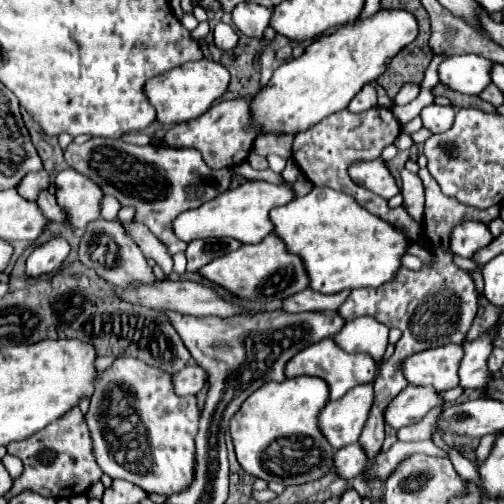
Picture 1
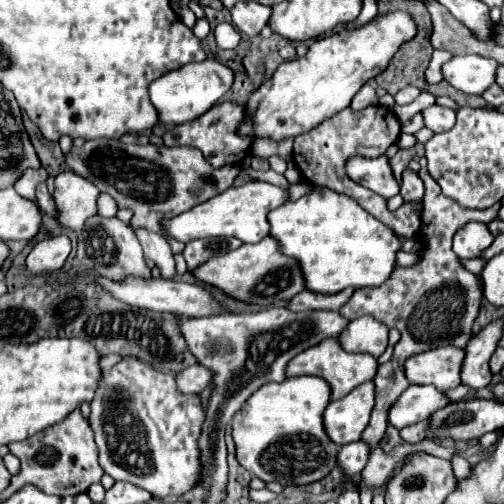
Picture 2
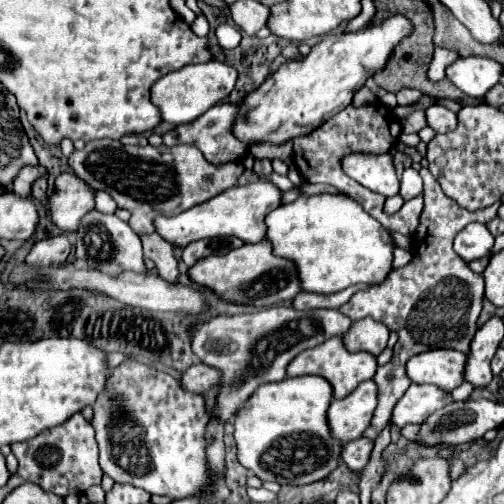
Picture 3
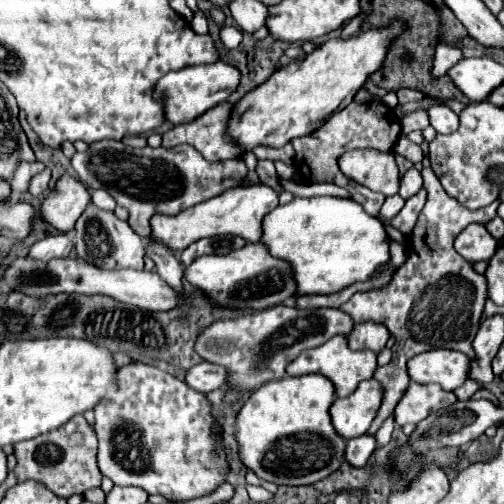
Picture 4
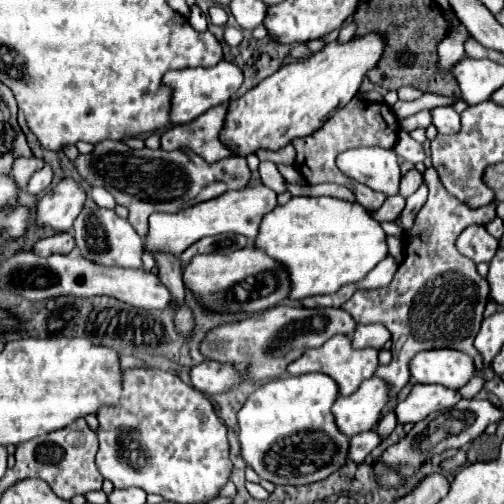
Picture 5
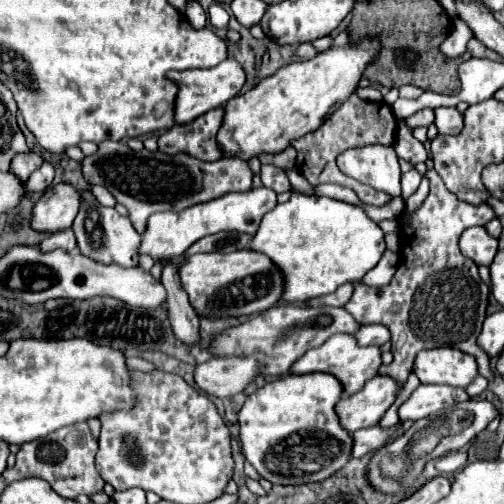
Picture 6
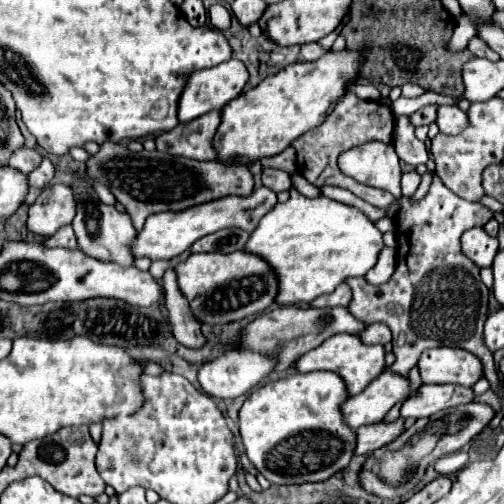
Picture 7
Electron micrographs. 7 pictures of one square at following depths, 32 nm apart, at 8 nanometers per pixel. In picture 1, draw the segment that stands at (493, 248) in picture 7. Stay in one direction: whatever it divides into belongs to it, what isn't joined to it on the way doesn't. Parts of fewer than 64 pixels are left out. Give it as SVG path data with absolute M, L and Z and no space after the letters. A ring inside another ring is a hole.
M466 222L454 228L450 248L454 254L462 258L472 258L478 250L486 248L494 236L490 234L488 226L482 222Z

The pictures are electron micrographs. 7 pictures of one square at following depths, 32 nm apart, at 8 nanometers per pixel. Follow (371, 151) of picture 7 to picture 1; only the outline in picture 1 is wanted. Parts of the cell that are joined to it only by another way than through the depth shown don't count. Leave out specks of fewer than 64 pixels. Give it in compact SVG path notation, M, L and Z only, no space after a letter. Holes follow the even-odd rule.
M384 158L352 162L350 168L348 168L348 174L356 184L364 186L366 190L372 190L374 194L378 194L378 196L382 196L386 200L398 194L396 180L390 174Z

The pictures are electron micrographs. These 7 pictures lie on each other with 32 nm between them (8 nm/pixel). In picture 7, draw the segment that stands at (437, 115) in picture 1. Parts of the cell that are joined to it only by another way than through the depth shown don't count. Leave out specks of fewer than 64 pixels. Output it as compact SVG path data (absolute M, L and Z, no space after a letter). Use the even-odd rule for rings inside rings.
M440 106L436 124L444 134L460 134L468 126L468 114L458 106Z

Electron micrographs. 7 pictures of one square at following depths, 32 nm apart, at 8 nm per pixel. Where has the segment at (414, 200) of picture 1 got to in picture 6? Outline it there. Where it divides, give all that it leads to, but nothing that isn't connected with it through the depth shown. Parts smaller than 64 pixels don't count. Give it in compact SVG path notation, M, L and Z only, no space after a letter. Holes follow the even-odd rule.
M414 168L406 174L402 174L402 198L404 200L416 192L416 188L420 186L420 180L422 180L422 176Z

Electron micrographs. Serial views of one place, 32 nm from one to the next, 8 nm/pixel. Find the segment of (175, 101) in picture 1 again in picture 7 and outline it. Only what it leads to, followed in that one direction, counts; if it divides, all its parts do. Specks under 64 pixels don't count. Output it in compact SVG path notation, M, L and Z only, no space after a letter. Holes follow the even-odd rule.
M232 58L228 62L222 62L214 68L208 68L208 70L200 70L200 72L194 72L190 78L188 78L188 84L180 96L180 104L178 104L178 118L180 122L190 122L194 118L200 118L202 114L208 114L212 110L222 110L230 100L234 100L236 96L242 94L242 88L246 86L250 74L246 70L246 66Z

